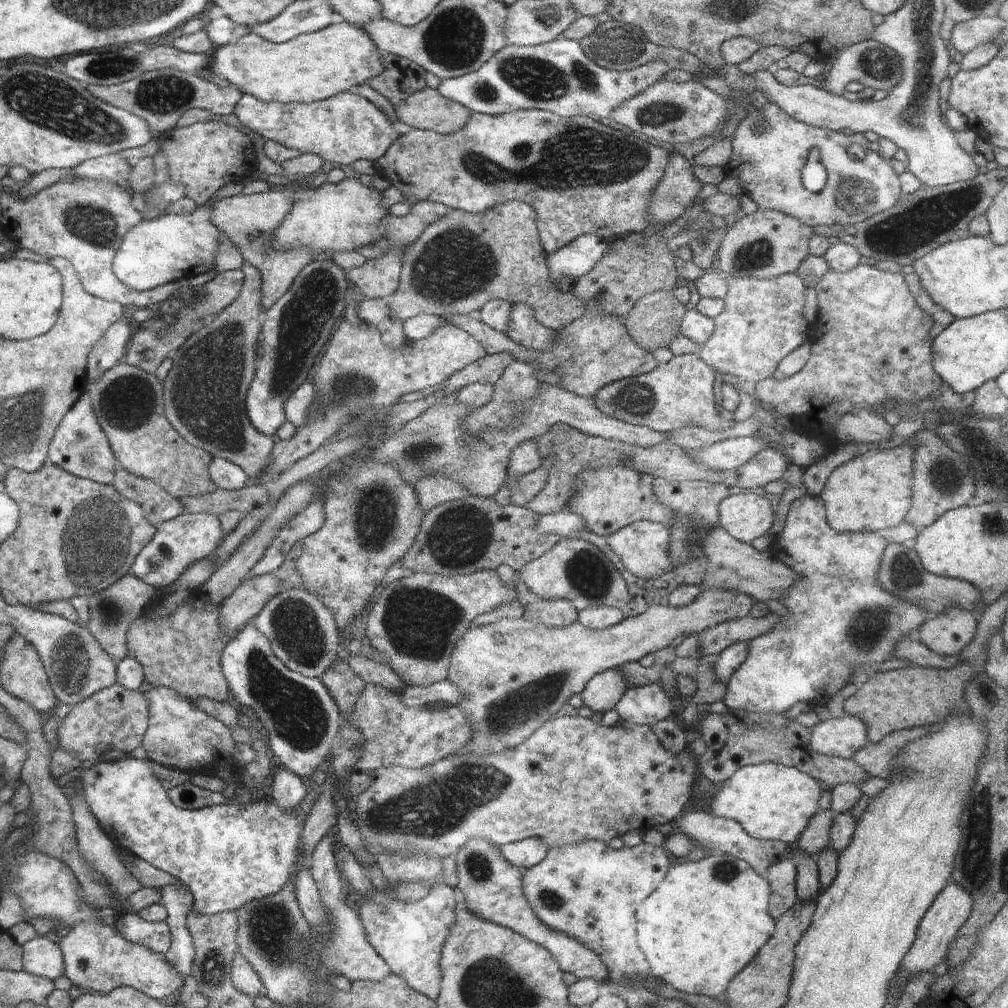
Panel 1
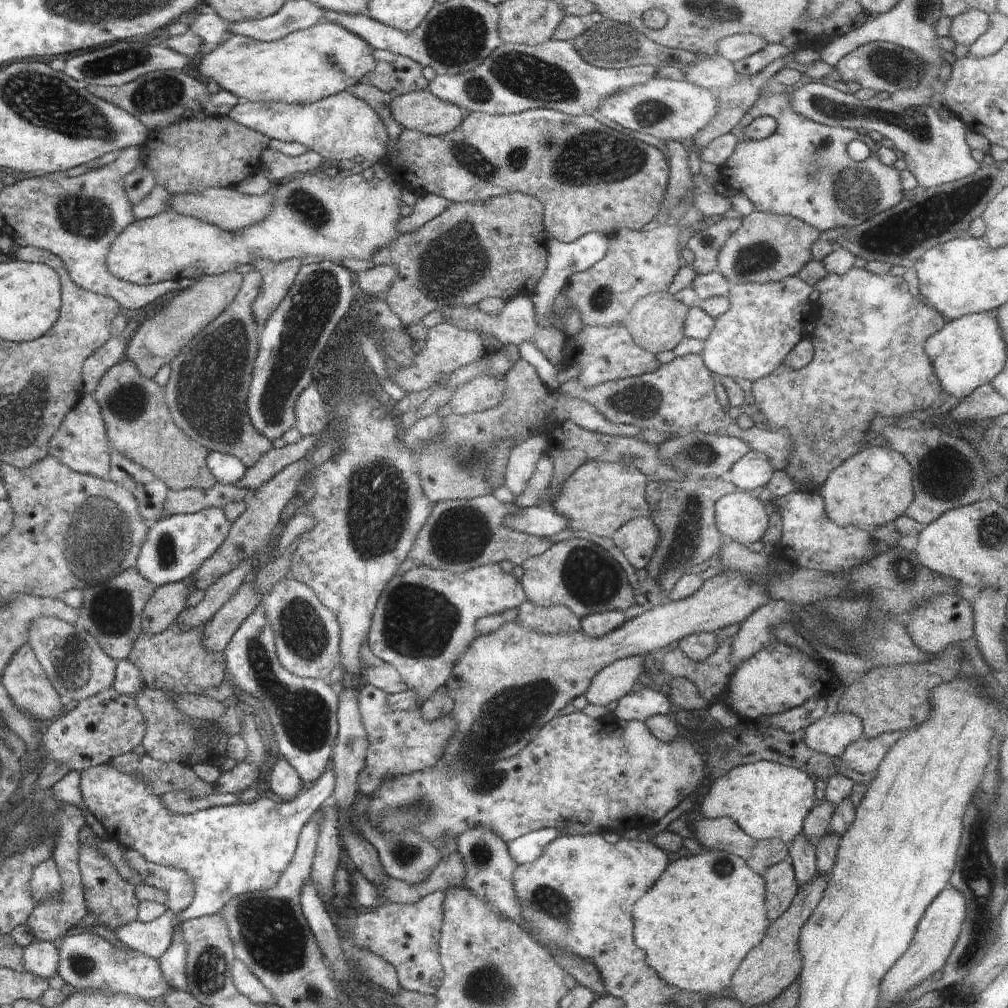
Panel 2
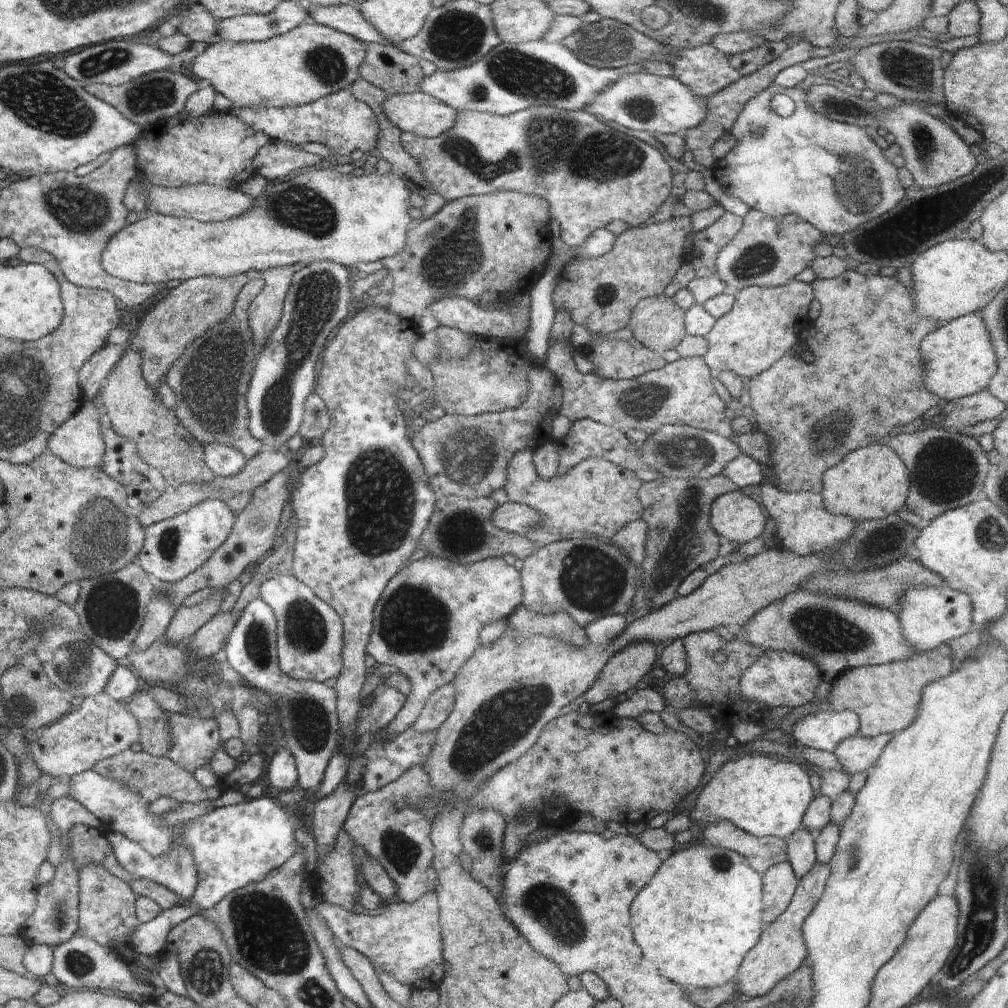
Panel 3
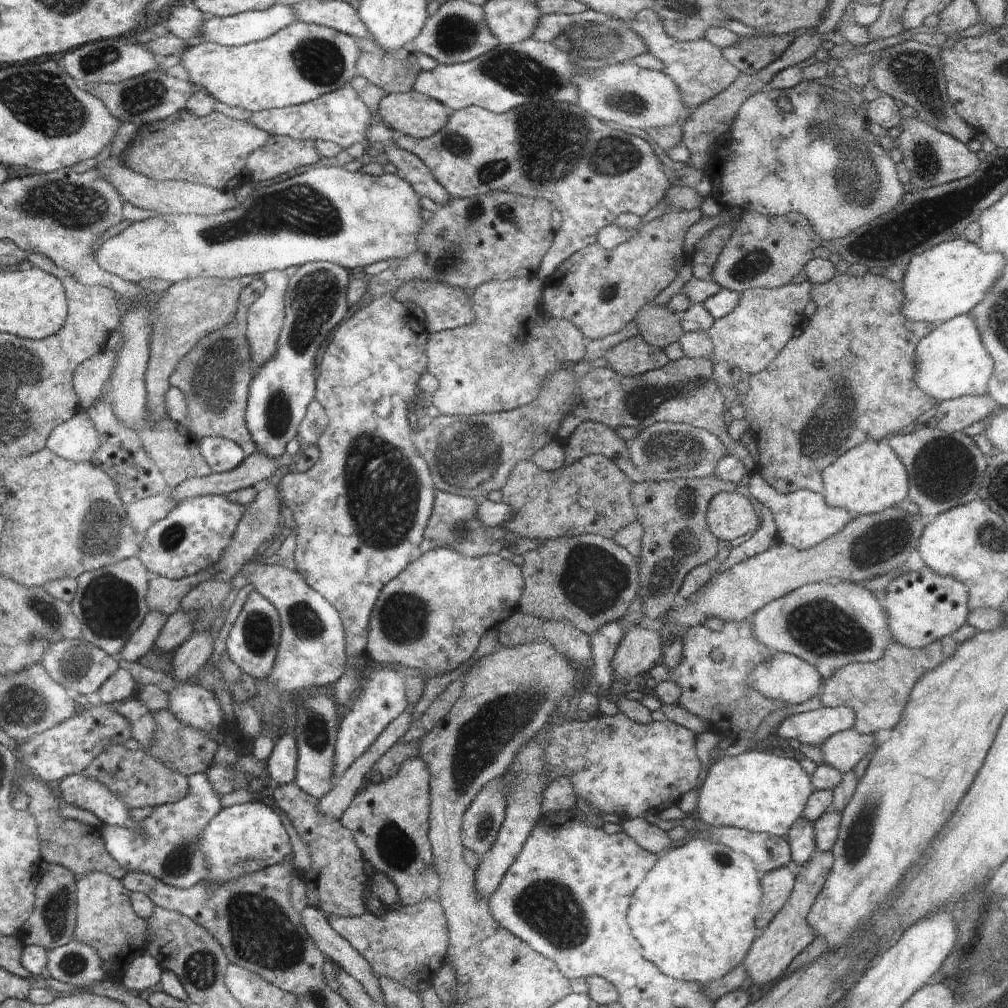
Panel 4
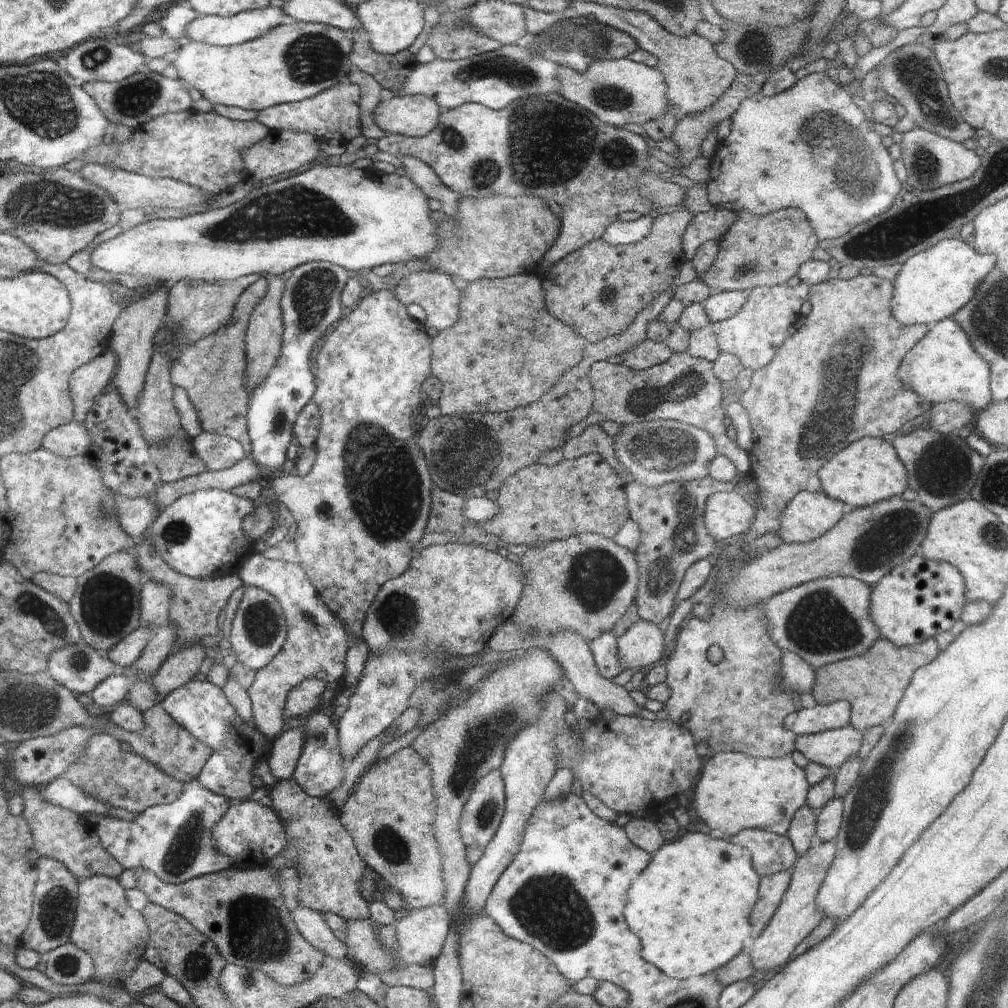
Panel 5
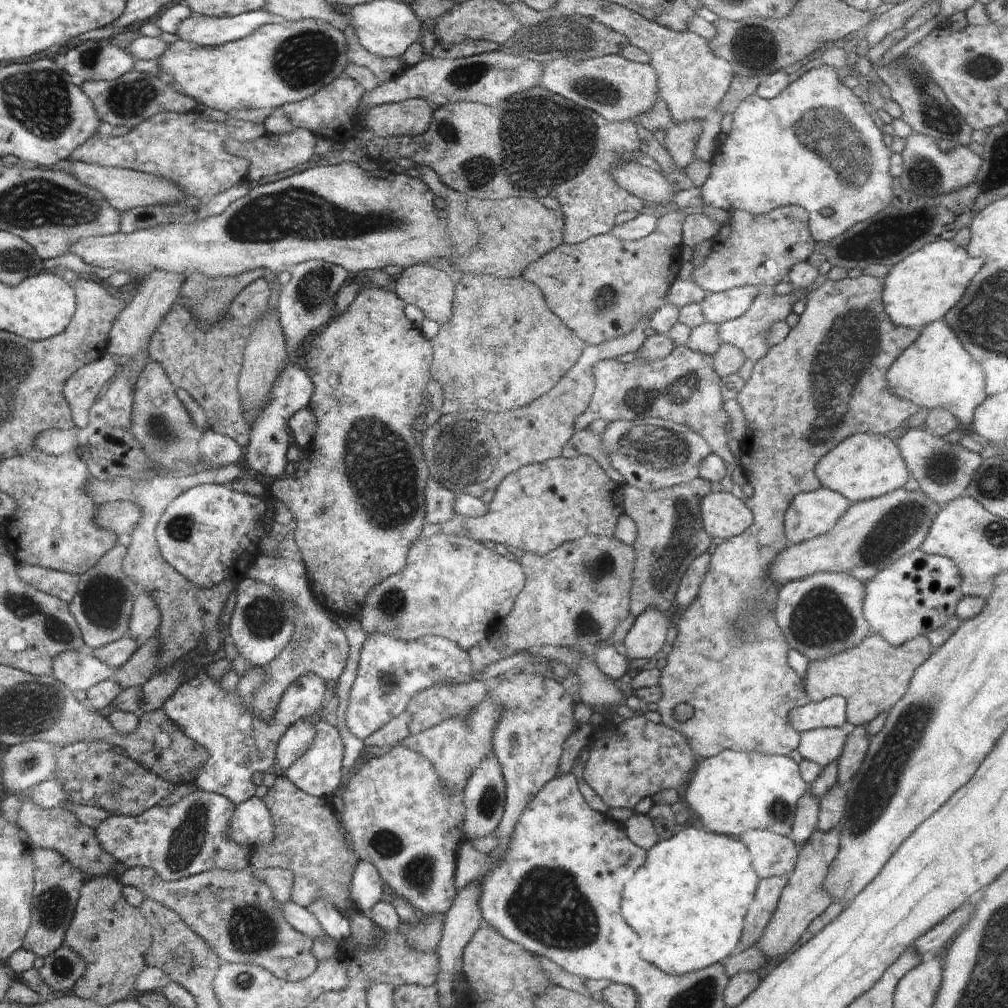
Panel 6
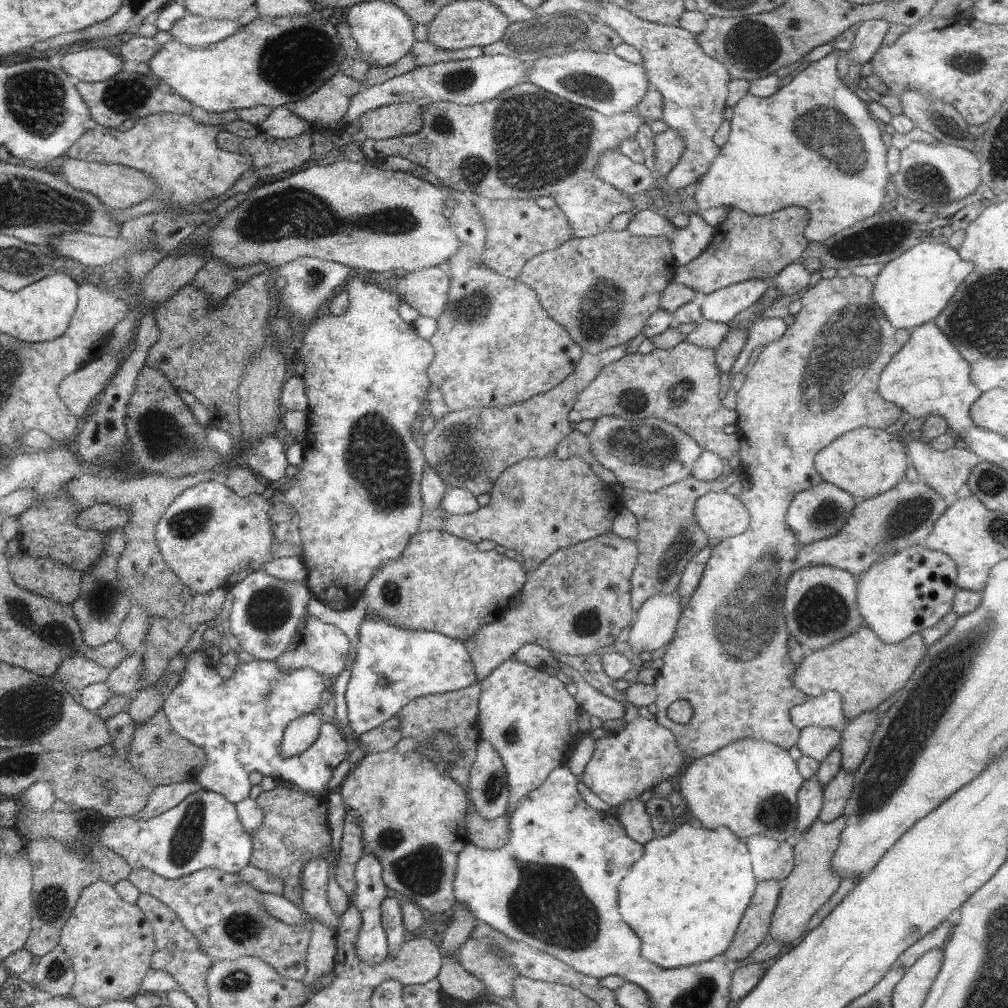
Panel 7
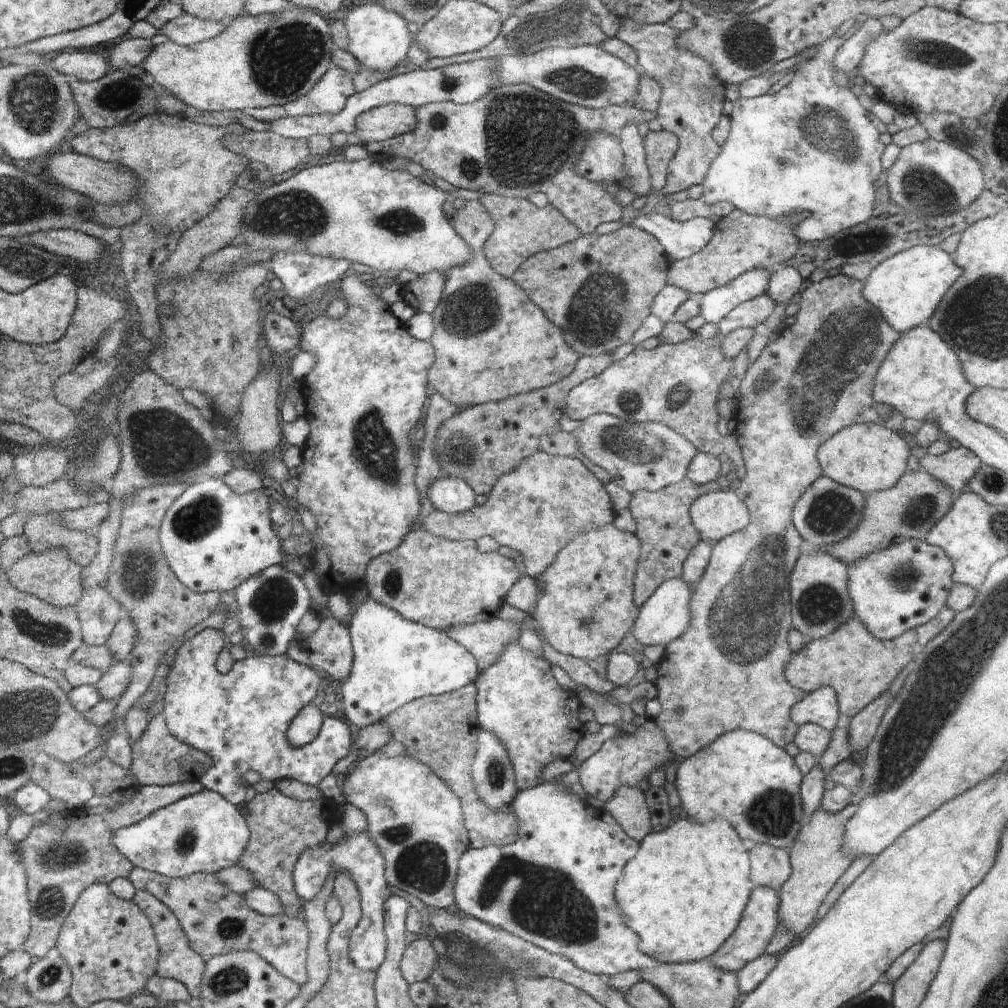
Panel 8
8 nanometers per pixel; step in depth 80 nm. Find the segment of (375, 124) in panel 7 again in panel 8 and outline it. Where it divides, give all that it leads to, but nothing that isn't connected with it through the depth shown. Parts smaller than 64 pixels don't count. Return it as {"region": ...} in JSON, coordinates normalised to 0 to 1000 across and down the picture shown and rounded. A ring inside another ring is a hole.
{"region":[[[385,102],[355,114],[351,131],[363,143],[403,133],[413,125],[412,107],[397,102]]]}

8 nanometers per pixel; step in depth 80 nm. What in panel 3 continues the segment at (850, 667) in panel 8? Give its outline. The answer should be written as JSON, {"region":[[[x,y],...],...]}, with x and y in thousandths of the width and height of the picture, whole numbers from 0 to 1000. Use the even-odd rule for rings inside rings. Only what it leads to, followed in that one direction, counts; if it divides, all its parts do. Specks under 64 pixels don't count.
{"region":[[[940,638],[932,639],[922,646],[905,648],[902,652],[889,654],[874,660],[857,660],[840,665],[824,678],[825,684],[820,689],[825,705],[844,704],[852,710],[851,728],[866,731],[881,727],[888,729],[895,726],[903,717],[906,717],[911,706],[916,683],[925,676],[941,670],[946,665],[943,654],[943,643]]]}

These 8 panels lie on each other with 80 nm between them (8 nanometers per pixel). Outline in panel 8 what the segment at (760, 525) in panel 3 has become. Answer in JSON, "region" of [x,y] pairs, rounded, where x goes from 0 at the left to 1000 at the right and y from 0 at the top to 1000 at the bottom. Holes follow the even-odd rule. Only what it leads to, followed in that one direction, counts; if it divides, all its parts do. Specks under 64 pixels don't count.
{"region":[[[712,486],[693,492],[685,501],[688,524],[699,536],[714,536],[740,525],[744,516],[742,503],[730,488]]]}

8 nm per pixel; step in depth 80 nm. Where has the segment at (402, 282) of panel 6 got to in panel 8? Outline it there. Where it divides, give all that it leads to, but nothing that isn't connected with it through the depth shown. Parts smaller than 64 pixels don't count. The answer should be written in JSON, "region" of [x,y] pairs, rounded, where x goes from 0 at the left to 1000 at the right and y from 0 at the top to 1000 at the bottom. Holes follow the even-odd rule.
{"region":[[[427,269],[409,280],[399,283],[400,299],[412,309],[430,312],[441,285],[442,273]]]}

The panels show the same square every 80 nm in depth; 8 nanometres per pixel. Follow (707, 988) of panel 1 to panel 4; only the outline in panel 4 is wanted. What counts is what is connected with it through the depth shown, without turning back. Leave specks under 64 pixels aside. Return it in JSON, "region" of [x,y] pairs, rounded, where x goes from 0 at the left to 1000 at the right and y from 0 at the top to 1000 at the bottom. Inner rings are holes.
{"region":[[[688,832],[657,845],[624,891],[623,919],[636,938],[638,949],[650,956],[657,966],[676,973],[698,976],[722,966],[737,954],[753,926],[749,909],[756,891],[754,870],[741,847],[718,839],[715,834]]]}

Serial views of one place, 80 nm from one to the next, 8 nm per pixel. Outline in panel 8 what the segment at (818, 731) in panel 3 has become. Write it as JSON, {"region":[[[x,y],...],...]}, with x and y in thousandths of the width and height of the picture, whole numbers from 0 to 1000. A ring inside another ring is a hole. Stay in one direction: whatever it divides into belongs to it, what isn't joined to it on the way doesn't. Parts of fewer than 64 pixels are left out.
{"region":[[[814,681],[803,687],[784,705],[784,712],[792,720],[804,717],[822,725],[829,722],[831,709],[830,688],[822,681]]]}

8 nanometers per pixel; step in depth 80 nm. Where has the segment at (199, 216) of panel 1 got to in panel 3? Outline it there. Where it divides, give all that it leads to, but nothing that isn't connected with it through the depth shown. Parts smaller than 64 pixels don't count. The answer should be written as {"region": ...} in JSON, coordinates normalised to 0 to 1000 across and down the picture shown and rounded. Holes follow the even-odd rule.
{"region":[[[311,167],[311,169],[307,168],[306,170],[303,170],[302,173],[292,174],[291,177],[286,180],[275,183],[265,183],[253,197],[250,196],[251,204],[248,205],[242,213],[233,214],[232,217],[218,220],[199,220],[188,217],[188,215],[175,215],[158,211],[149,211],[148,213],[141,215],[141,218],[137,218],[137,220],[133,220],[133,222],[121,226],[121,229],[117,230],[108,238],[100,262],[103,264],[104,270],[108,271],[109,274],[138,282],[162,282],[169,278],[179,278],[179,280],[182,280],[202,274],[224,276],[242,272],[257,273],[264,267],[269,267],[270,265],[288,265],[291,262],[296,262],[296,260],[304,260],[304,262],[306,262],[312,259],[322,258],[331,259],[343,266],[347,265],[352,267],[355,260],[378,259],[379,257],[397,253],[398,250],[402,248],[403,241],[405,241],[405,232],[407,230],[405,228],[405,222],[407,222],[405,208],[407,208],[407,204],[409,204],[409,202],[407,202],[407,193],[408,190],[405,190],[403,183],[397,179],[397,176],[394,176],[389,172],[374,173],[372,171],[363,172],[359,175],[351,175],[350,172],[337,172],[332,170],[331,167],[317,167],[316,169]]]}

